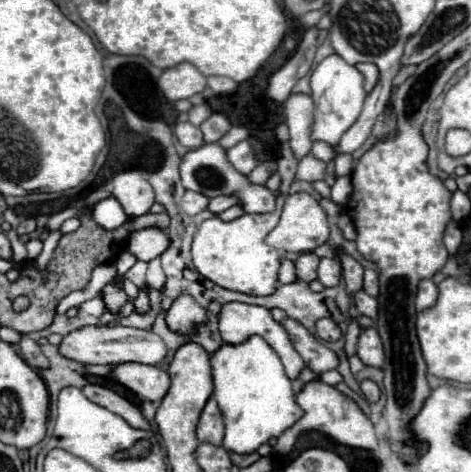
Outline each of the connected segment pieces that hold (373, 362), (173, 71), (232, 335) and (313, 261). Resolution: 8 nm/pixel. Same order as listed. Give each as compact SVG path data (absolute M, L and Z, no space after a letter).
M368 326L360 332L360 338L358 338L358 346L356 346L356 354L360 356L360 360L366 364L366 366L376 366L376 368L382 368L382 362L384 362L384 348L382 348L382 340L380 340L380 334L376 328Z
M184 62L164 70L158 78L158 88L170 102L176 102L202 92L206 88L206 76L202 76L196 66Z
M228 302L228 304L222 304L222 310L218 314L218 330L220 330L220 336L224 342L228 344L240 344L244 342L248 336L252 334L258 334L262 336L272 348L274 352L280 356L284 368L286 368L286 374L288 378L296 378L300 374L300 370L304 368L304 362L302 358L298 358L298 352L294 350L284 326L280 322L276 322L270 314L270 310L266 310L264 306L250 306L250 304L240 304L240 302Z
M314 252L300 254L300 256L298 256L298 260L296 260L296 276L298 276L298 280L312 282L312 280L316 278L318 262L320 262L320 258L318 258Z

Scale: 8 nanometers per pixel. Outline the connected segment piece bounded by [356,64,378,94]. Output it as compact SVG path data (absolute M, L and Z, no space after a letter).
M358 64L356 68L358 68L358 70L360 70L360 74L366 78L366 92L370 94L370 90L374 90L374 86L378 84L378 66Z

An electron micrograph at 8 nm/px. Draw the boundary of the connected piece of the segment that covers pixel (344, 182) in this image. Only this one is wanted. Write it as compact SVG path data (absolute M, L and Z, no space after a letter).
M350 176L338 178L336 184L332 186L332 196L350 196L352 192L352 184L350 184Z

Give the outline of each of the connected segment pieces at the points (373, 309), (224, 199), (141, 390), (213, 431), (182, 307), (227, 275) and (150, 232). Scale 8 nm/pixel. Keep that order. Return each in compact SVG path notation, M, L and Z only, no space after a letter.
M364 290L354 294L354 304L356 304L356 310L360 314L364 314L364 316L368 316L368 318L376 318L378 316L378 302L376 302L376 298L366 294Z
M230 194L230 196L216 196L216 198L210 200L208 210L210 210L212 214L220 214L220 212L224 212L226 208L230 208L230 206L234 206L234 204L238 204L238 198L236 198L234 194Z
M118 364L112 368L112 374L122 386L150 402L162 400L170 388L168 374L148 364Z
M210 398L202 410L200 424L198 424L198 440L200 442L210 442L214 446L222 446L224 438L224 422L222 414L218 410L218 404L214 398Z
M178 296L176 302L170 306L170 310L166 312L166 322L174 332L186 334L192 332L194 326L198 326L200 322L206 320L206 312L200 304L196 304L196 300L192 296Z
M280 212L274 214L242 214L236 220L224 222L218 216L204 220L192 242L192 258L194 268L214 284L246 292L254 296L266 296L276 290L278 284L278 268L280 268L280 252L264 242L266 234L278 224Z
M156 226L136 230L130 236L132 236L132 248L130 248L130 238L128 238L128 252L132 250L132 254L144 262L160 256L170 246L170 236Z

